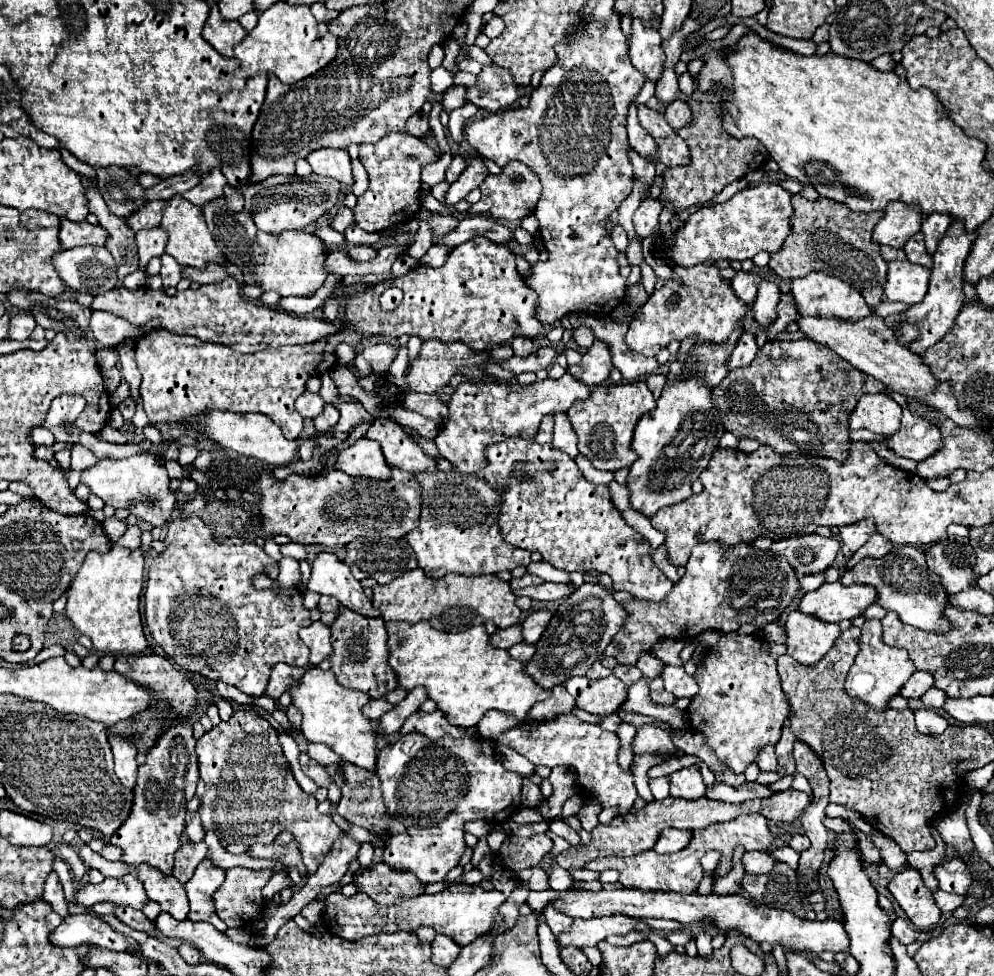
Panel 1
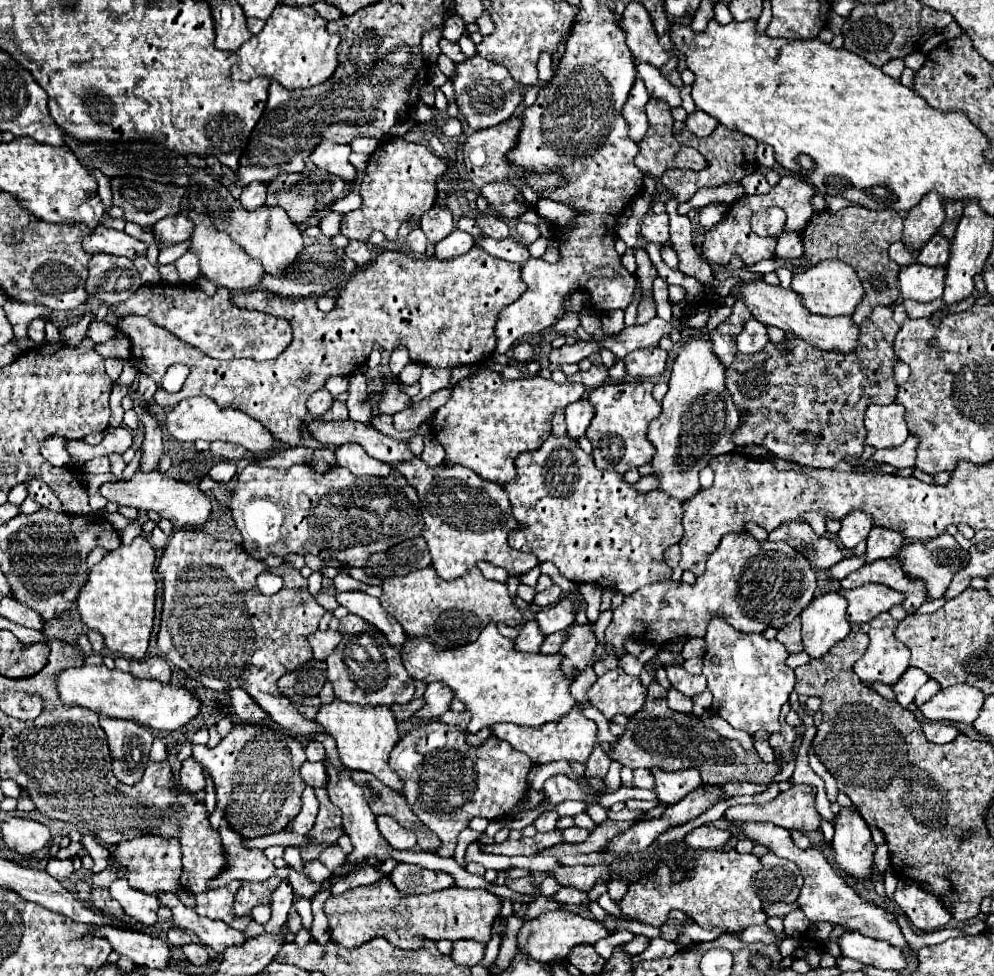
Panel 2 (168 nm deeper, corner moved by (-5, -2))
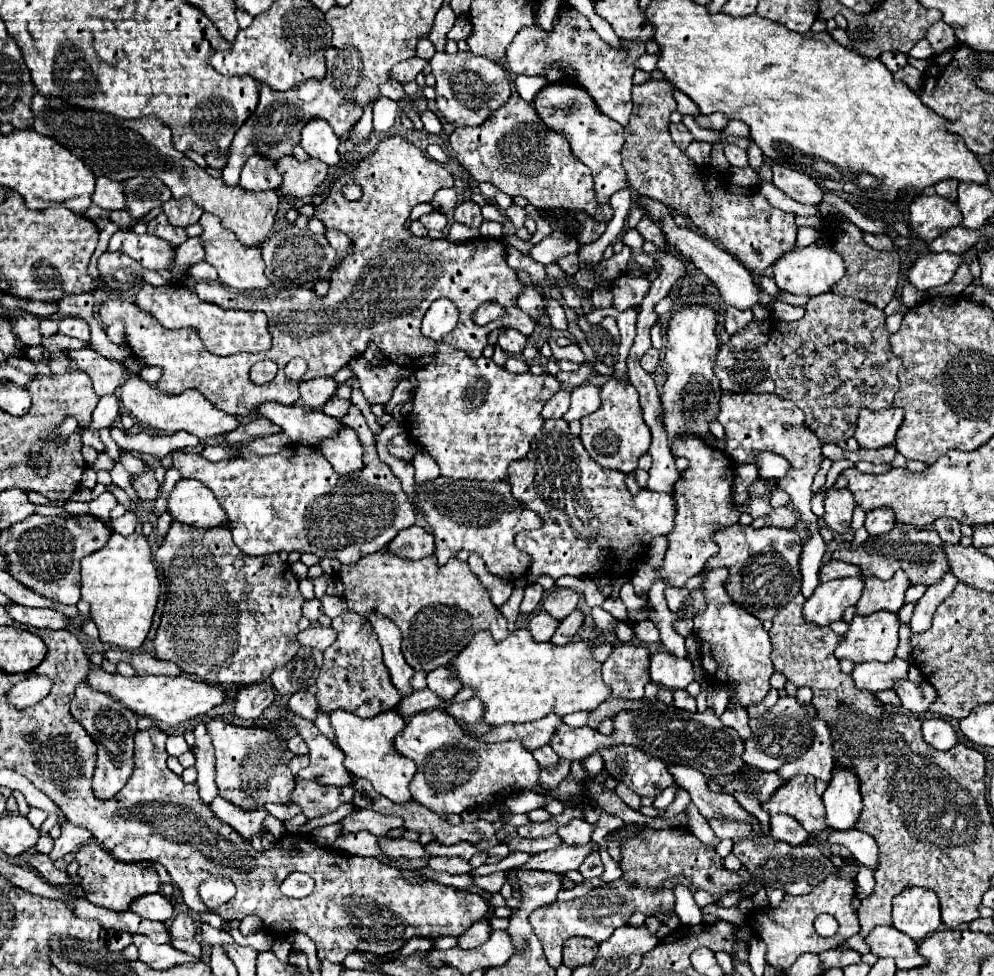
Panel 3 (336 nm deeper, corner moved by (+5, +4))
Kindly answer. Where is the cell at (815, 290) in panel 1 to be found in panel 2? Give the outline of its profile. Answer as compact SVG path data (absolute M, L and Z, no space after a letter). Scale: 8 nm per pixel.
M838 258L818 262L798 274L794 274L792 290L796 294L800 294L806 310L810 310L814 314L822 314L822 316L852 316L860 298L864 296L862 282L858 280L854 268Z

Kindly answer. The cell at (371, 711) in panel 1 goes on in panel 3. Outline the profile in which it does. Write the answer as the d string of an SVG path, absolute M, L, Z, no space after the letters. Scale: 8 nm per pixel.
M424 688L424 690L416 690L408 696L404 696L400 700L400 704L396 706L396 712L408 720L410 716L418 714L418 712L424 712L424 710L432 710L432 708L438 708L442 706L442 700L438 696L434 696L434 692L430 688Z

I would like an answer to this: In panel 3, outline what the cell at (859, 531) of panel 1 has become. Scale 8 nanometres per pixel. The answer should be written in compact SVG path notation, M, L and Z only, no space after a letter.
M830 488L828 496L824 500L824 508L826 508L824 522L832 532L838 532L838 534L850 532L852 512L856 508L852 492L848 492L846 488L842 488L842 490Z

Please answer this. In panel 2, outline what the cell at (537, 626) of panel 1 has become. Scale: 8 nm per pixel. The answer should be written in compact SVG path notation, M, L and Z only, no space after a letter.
M562 598L558 604L540 610L536 620L538 620L542 634L548 636L548 634L554 634L554 632L568 628L574 622L574 614L576 614L574 602L570 598Z

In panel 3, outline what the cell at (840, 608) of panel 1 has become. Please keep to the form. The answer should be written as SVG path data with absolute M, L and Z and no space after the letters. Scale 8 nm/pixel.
M896 572L890 580L880 580L876 576L864 578L864 590L856 602L856 614L868 616L878 610L898 612L904 604L904 594L908 590L908 578L904 572Z

